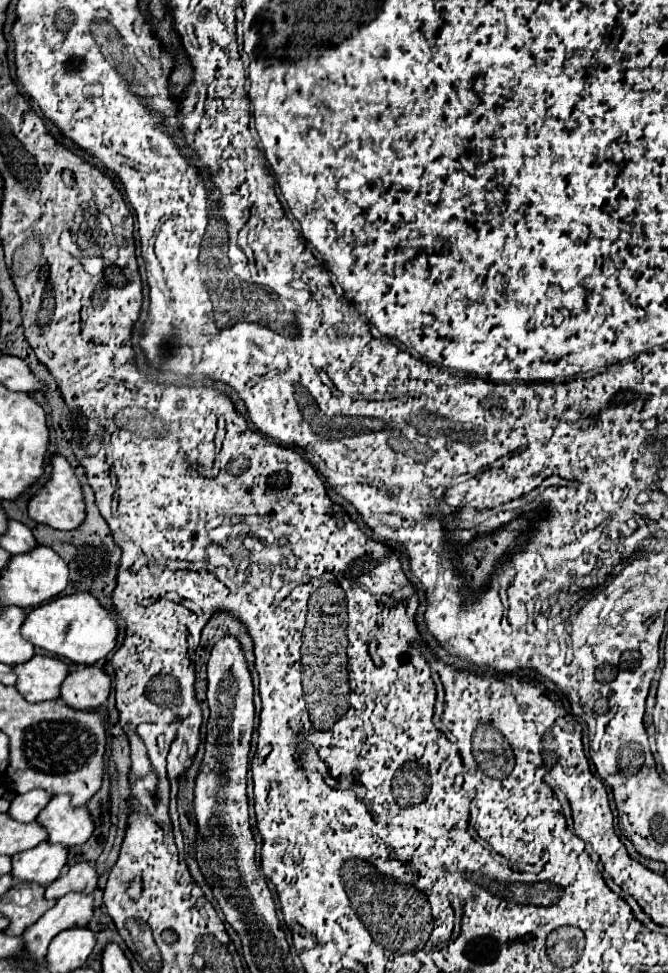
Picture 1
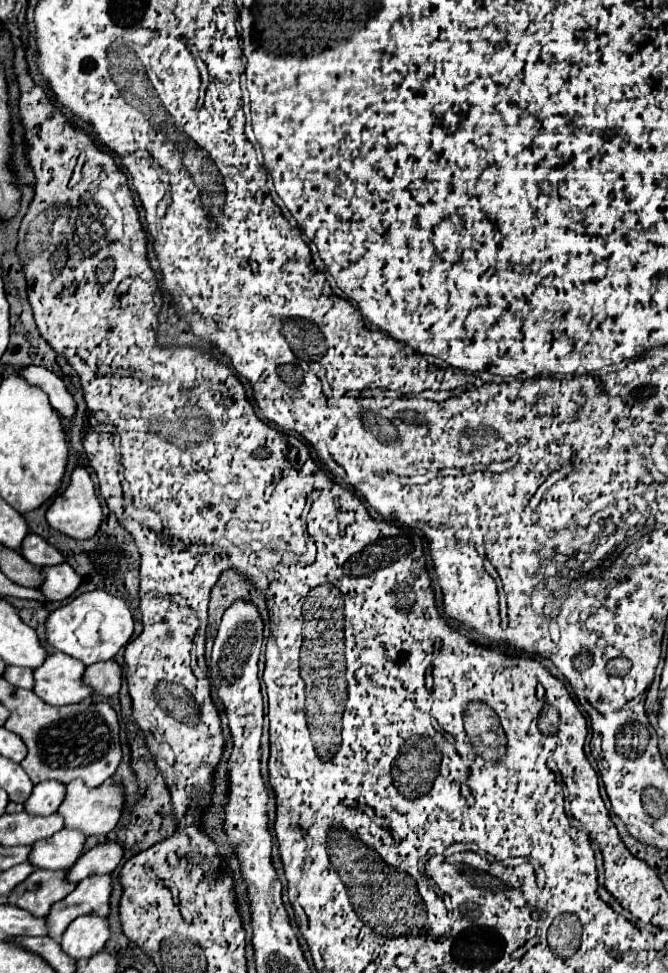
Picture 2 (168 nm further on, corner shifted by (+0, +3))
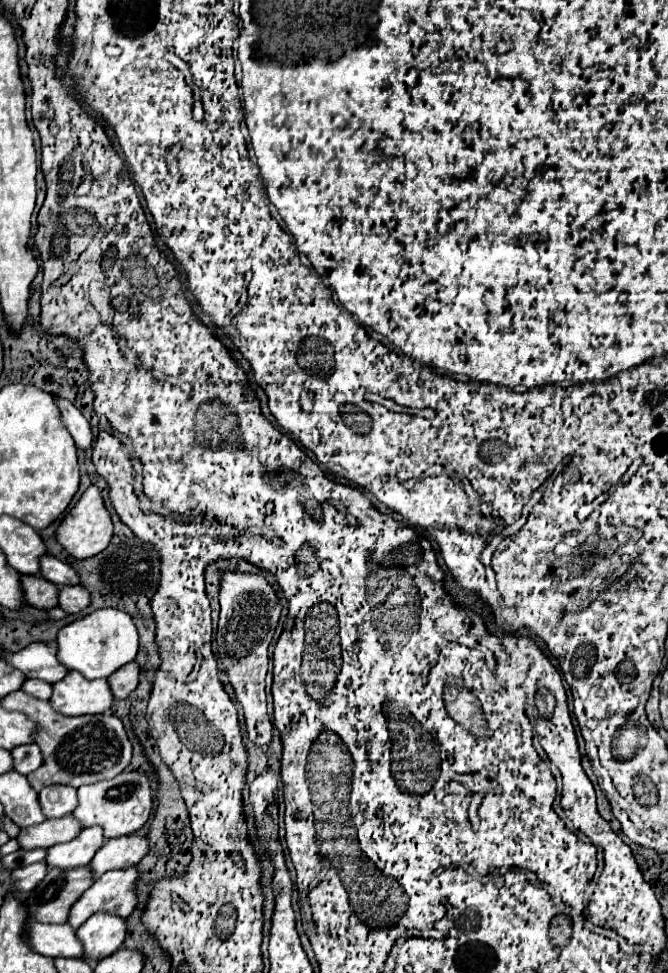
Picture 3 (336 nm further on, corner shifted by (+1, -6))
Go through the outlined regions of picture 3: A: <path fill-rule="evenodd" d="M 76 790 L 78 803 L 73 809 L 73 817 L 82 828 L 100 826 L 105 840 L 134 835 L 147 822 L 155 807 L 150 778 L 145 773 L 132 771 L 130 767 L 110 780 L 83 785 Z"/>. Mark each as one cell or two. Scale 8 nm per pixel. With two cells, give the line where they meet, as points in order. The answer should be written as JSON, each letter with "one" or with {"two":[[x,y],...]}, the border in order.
{"A":"one"}

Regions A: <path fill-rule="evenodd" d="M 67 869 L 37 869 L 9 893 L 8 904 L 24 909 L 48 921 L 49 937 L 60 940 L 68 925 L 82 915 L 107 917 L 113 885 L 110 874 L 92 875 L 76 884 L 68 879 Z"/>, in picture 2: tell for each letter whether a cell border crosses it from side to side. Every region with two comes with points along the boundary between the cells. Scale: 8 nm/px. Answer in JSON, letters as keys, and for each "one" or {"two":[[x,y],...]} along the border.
{"A":{"two":[[77,884],[49,910],[45,918]]}}

